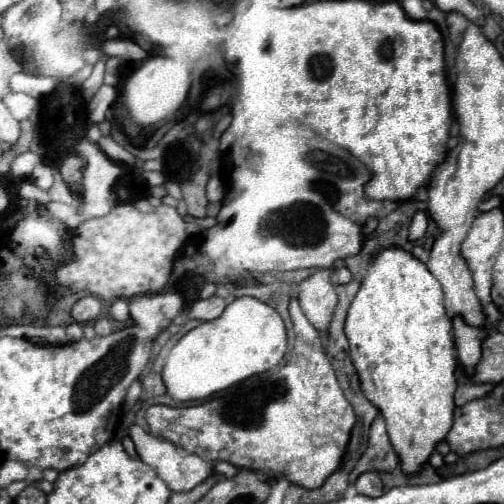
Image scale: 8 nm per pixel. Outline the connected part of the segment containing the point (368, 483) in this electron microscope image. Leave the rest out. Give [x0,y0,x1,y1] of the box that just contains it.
[354,471,384,497]

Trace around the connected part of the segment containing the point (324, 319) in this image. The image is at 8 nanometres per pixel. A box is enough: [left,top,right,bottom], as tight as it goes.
[298,269,338,339]

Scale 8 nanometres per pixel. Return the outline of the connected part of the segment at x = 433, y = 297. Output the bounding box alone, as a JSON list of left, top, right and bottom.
[346,249,458,475]

